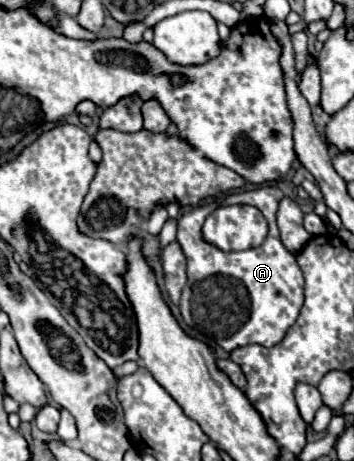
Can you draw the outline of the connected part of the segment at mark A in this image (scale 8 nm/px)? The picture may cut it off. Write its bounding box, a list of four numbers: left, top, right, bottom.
[177,186,303,352]

